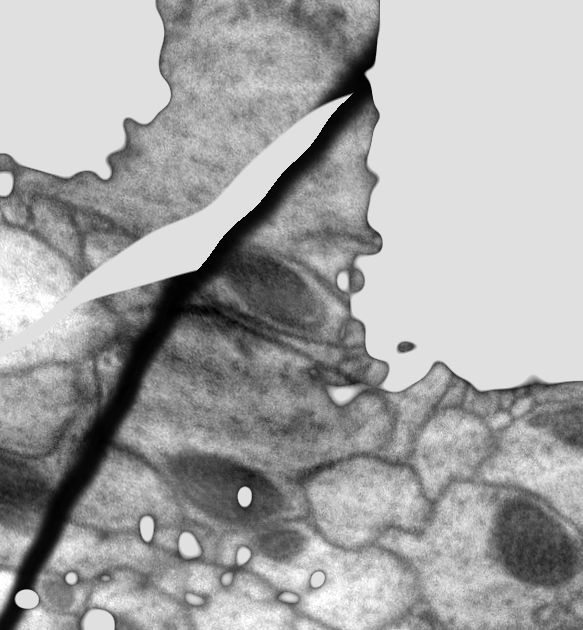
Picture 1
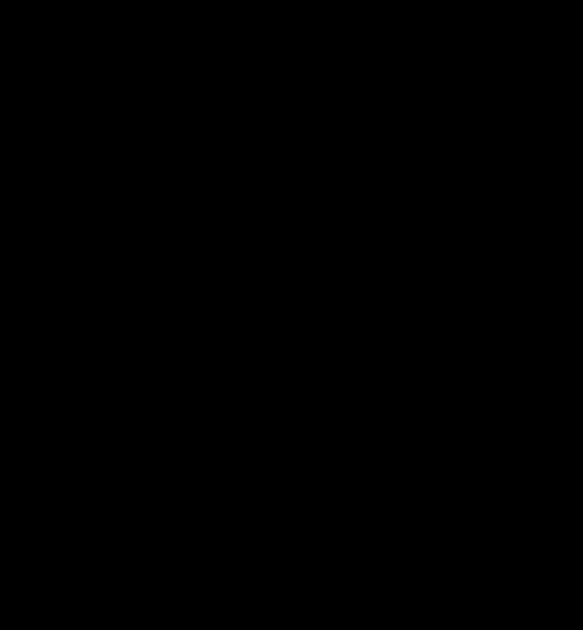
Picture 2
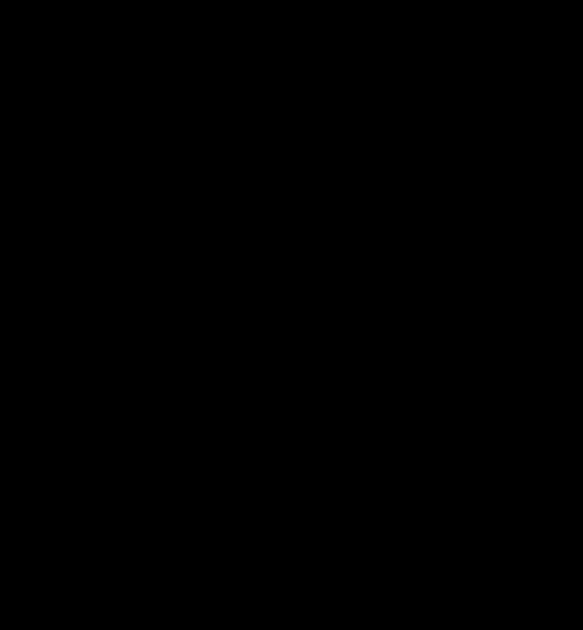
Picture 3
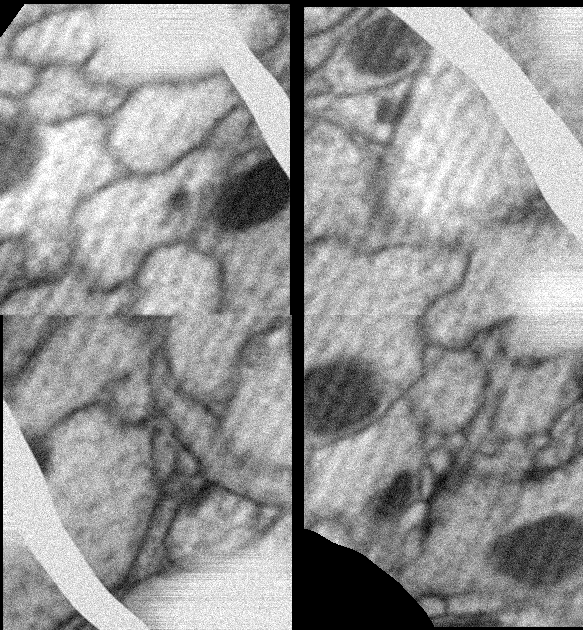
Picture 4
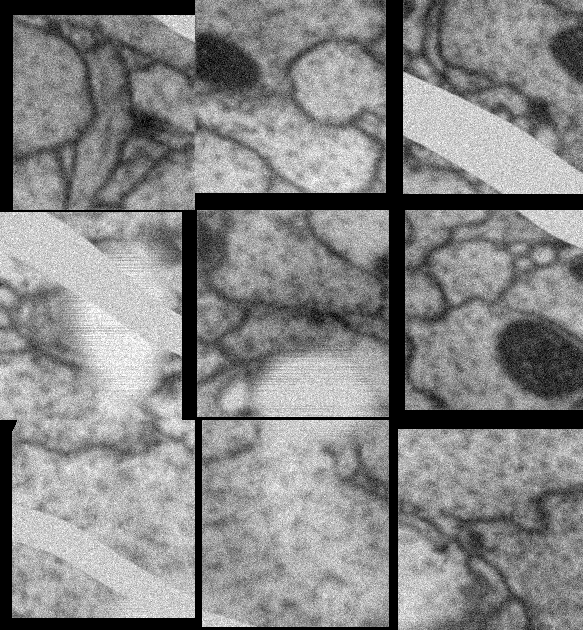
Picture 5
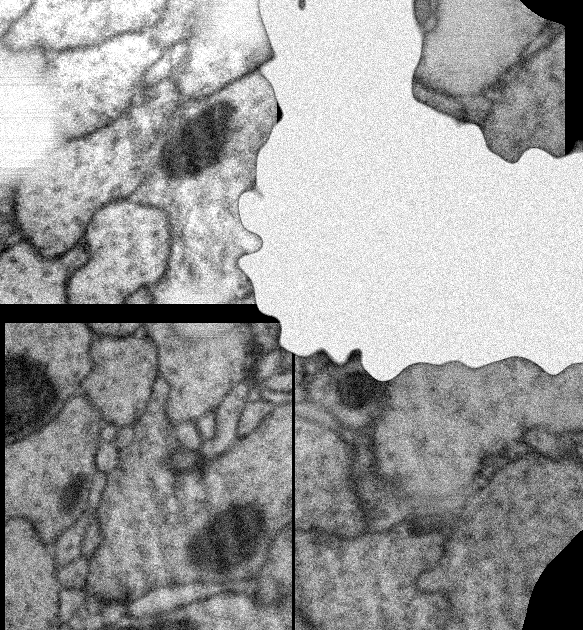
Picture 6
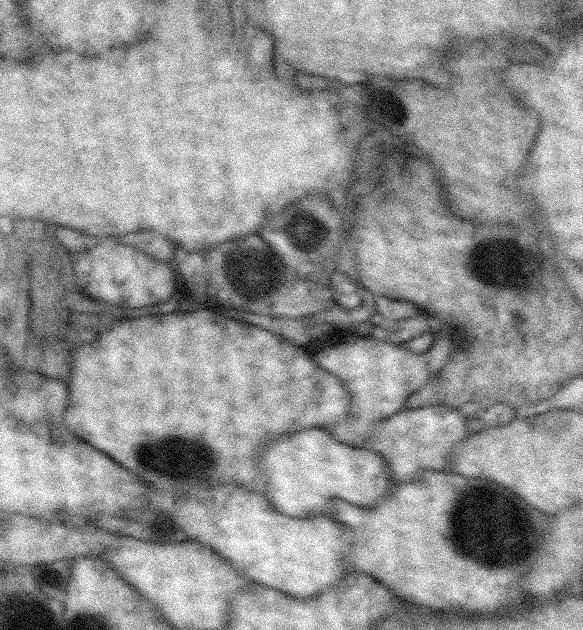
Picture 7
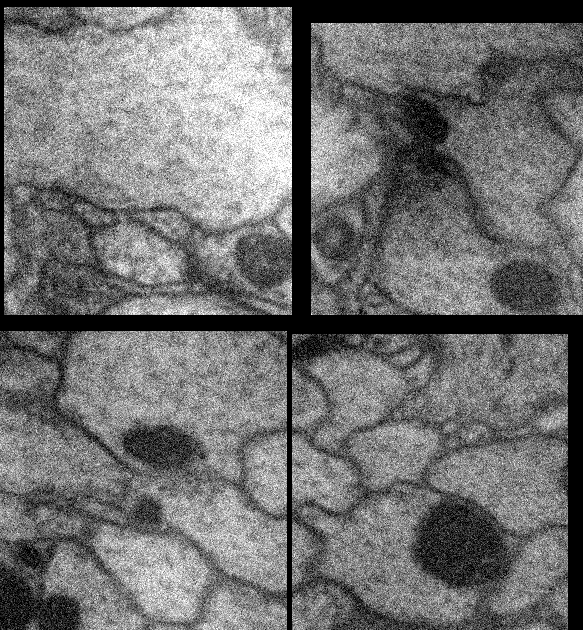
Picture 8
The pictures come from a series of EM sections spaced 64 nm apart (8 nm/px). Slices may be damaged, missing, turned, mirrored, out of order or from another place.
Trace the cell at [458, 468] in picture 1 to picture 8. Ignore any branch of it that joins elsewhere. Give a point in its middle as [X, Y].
[398, 451]

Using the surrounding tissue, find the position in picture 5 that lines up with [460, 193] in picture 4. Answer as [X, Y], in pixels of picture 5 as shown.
[427, 559]

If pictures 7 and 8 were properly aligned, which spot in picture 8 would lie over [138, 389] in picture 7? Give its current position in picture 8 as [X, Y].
[134, 377]

